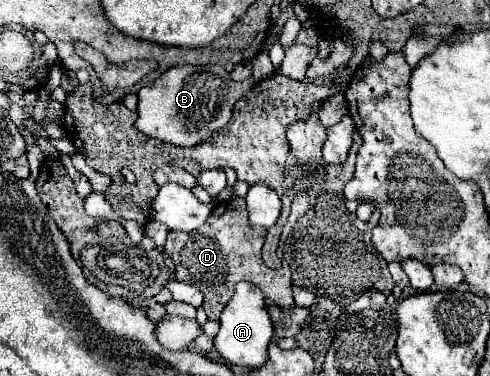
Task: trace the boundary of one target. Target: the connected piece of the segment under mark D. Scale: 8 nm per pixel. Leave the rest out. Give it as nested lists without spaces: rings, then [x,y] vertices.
[[[234,197],[228,201],[220,201],[208,221],[196,231],[170,231],[164,253],[170,255],[176,265],[176,281],[198,285],[198,289],[204,293],[202,307],[206,309],[208,319],[218,321],[224,305],[234,295],[234,287],[238,281],[250,281],[258,285],[270,303],[276,303],[280,307],[294,305],[290,266],[283,262],[279,269],[270,269],[262,261],[260,249],[264,245],[264,237],[266,229],[250,227],[244,199]]]

